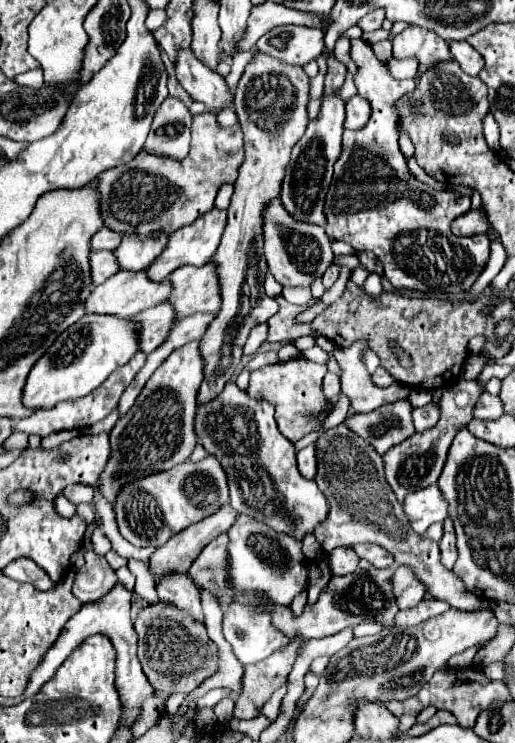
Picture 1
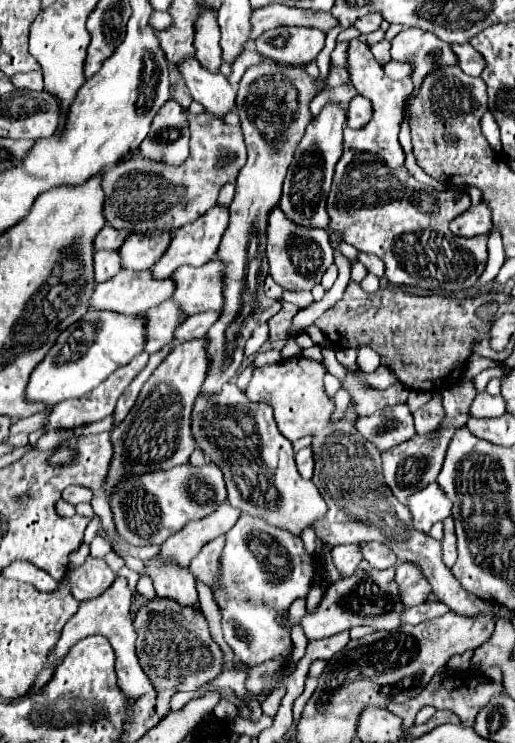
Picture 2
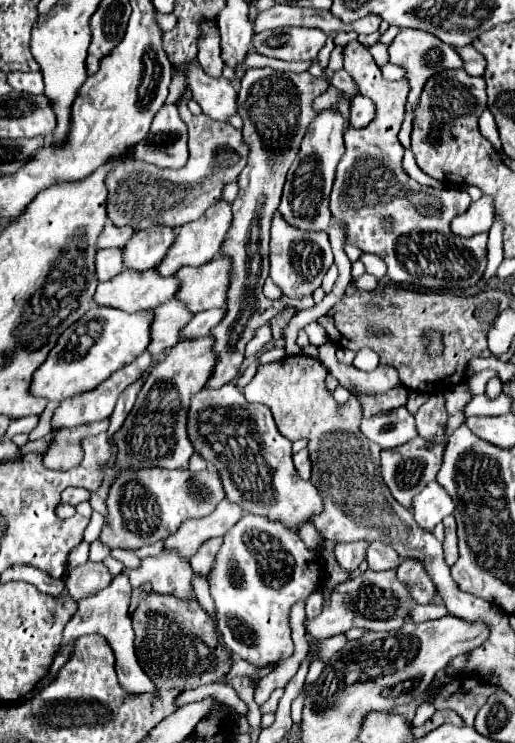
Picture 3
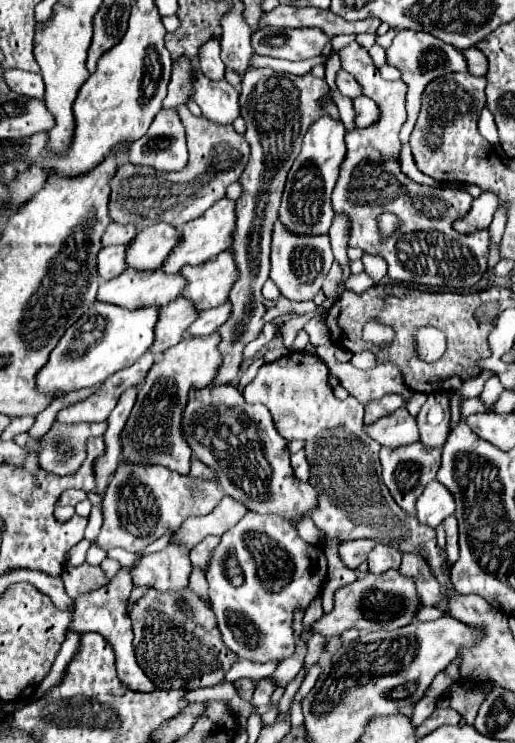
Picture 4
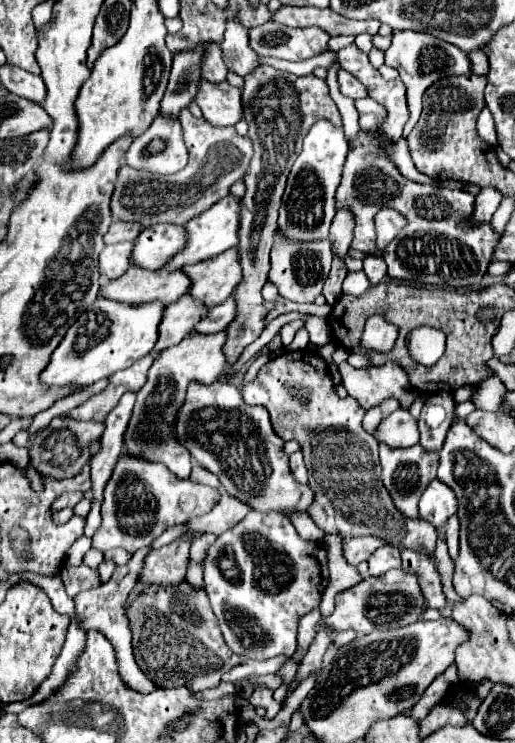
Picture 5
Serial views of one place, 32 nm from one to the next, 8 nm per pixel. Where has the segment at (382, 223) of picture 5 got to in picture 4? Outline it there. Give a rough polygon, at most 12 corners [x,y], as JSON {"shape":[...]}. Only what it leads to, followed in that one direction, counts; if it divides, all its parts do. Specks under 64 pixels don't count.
{"shape":[[391,212],[378,216],[380,238],[390,238],[400,221]]}

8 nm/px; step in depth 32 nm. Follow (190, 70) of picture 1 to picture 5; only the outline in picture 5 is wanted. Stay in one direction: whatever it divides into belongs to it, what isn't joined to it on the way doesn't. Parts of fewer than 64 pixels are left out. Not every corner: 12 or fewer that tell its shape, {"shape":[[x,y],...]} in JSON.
{"shape":[[202,80],[196,104],[214,126],[234,126],[242,92]]}

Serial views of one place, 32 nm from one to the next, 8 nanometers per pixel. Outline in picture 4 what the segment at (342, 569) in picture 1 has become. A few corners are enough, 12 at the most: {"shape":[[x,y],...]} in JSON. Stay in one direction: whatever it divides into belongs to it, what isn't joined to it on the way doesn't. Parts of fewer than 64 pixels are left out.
{"shape":[[372,538],[340,544],[340,558],[348,568],[357,569],[370,548]]}

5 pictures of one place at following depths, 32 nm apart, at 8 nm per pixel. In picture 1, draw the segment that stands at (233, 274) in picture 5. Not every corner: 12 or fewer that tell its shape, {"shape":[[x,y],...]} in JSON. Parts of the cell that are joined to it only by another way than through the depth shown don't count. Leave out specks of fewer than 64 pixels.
{"shape":[[218,264],[170,274],[170,302],[180,318],[218,312]]}

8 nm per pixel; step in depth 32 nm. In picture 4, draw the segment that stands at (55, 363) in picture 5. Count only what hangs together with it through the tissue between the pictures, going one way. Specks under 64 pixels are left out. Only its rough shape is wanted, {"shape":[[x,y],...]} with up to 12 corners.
{"shape":[[94,302],[38,372],[60,398],[132,366],[160,306]]}

